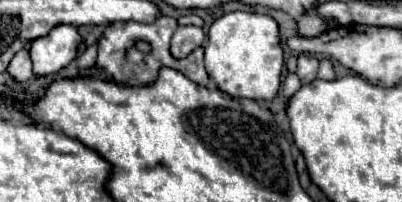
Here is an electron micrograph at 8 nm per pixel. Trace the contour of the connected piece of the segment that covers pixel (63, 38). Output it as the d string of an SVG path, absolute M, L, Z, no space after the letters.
M55 25L45 37L31 45L31 61L35 75L51 75L77 57L81 35L73 25Z

